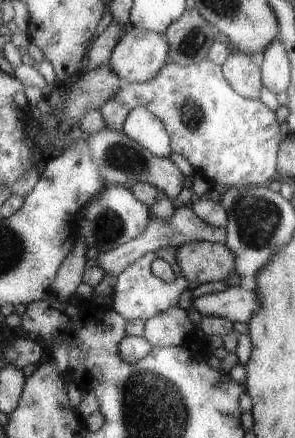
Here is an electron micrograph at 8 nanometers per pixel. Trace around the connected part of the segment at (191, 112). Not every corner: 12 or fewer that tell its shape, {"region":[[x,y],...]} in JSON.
{"region":[[204,58],[123,81],[98,108],[134,107],[216,189],[278,177],[279,121]]}

